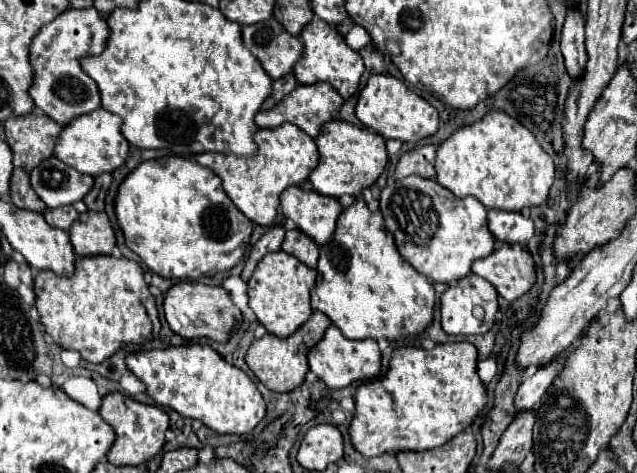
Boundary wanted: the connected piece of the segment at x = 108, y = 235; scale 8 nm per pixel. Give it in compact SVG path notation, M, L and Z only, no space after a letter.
M84 212L78 216L76 224L68 230L70 244L76 256L110 254L116 246L114 230L104 212Z

